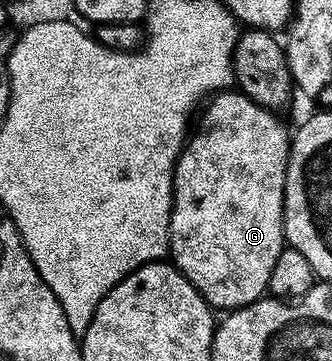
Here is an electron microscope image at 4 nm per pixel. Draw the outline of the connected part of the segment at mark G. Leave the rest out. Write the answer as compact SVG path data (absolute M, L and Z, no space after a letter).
M225 90L217 92L203 105L204 117L200 120L200 133L189 135L185 146L180 151L180 157L176 159L174 170L174 182L172 183L172 217L170 218L170 249L171 263L180 269L185 278L190 281L202 294L202 298L213 310L231 310L245 308L247 304L261 299L268 292L270 282L270 270L274 270L274 262L278 262L278 254L286 247L284 239L284 187L286 186L286 166L288 165L288 146L290 132L284 129L284 124L279 120L277 113L271 108L263 108L258 102L254 102L249 96L245 96L239 90Z

